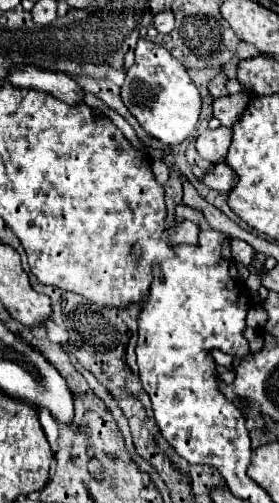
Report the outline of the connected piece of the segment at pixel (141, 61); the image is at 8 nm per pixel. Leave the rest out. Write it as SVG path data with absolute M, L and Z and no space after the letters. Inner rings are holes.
M140 37L134 53L136 61L126 71L126 81L122 85L124 105L150 137L162 141L164 145L178 145L186 141L198 123L202 107L198 87L190 79L186 67L178 59L174 59L162 45Z

